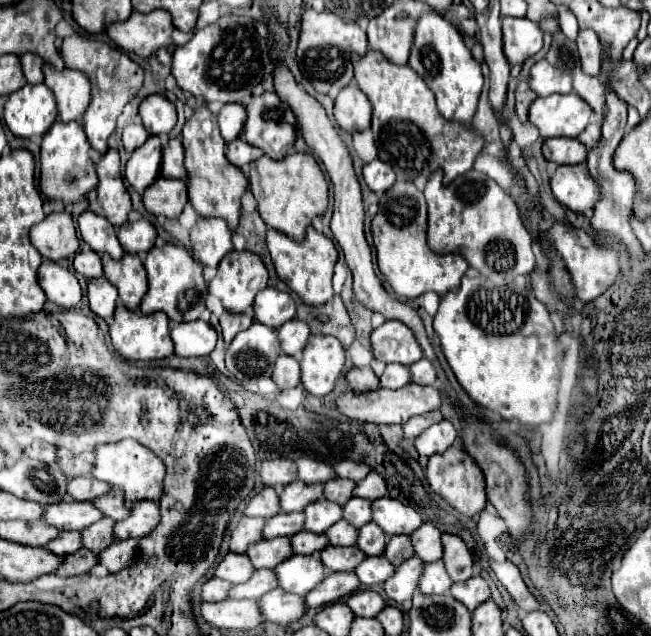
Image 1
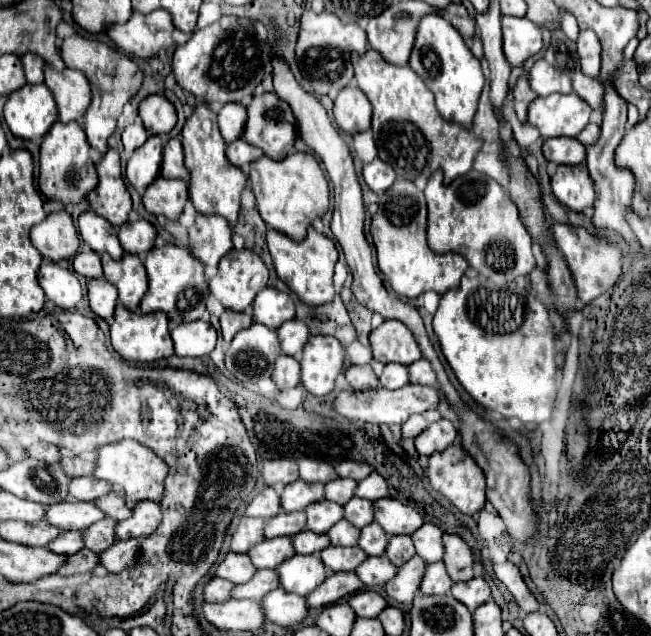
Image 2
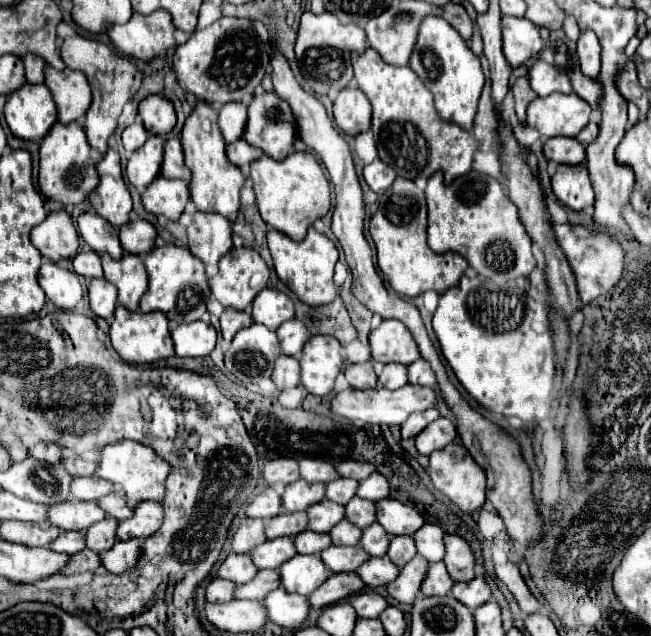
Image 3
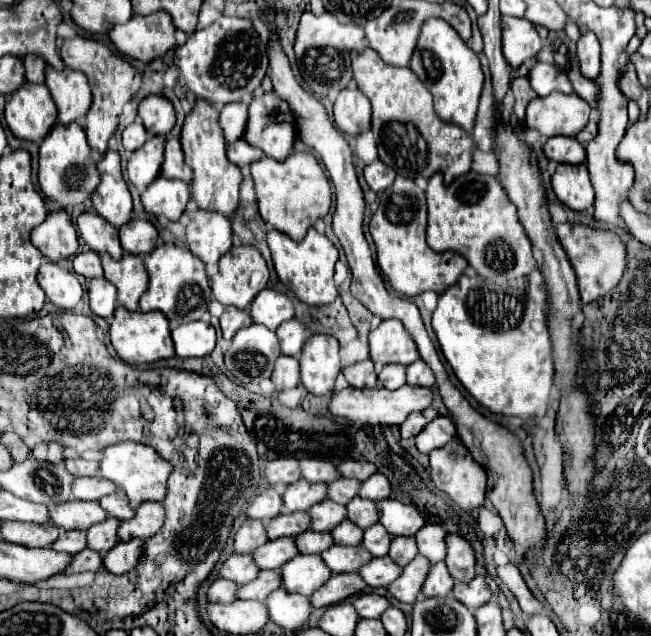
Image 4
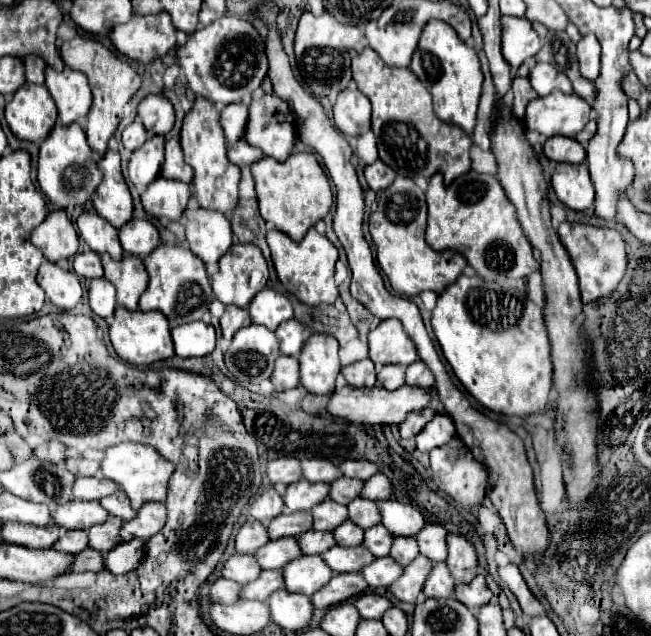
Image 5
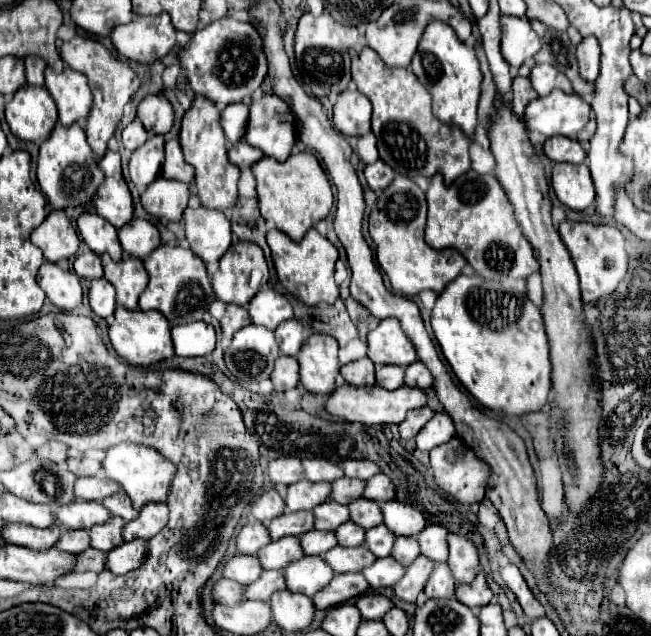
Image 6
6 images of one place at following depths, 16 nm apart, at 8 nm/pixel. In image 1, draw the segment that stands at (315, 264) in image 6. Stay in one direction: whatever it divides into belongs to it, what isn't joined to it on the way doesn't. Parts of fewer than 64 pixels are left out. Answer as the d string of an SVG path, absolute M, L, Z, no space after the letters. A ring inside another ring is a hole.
M308 226L304 240L296 242L292 238L288 238L286 234L270 228L266 232L266 244L268 244L268 252L272 256L278 278L282 282L286 282L290 286L290 290L296 292L306 304L316 306L316 304L324 304L324 302L332 300L332 296L334 296L332 270L338 260L338 250L330 238L326 238L322 232L316 232L312 226Z

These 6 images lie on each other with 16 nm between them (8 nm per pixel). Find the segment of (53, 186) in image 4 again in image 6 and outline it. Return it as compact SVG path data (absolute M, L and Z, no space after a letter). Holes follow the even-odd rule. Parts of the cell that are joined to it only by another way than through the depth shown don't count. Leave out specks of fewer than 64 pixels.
M56 124L50 138L40 144L40 156L38 156L38 170L36 178L40 184L40 190L50 200L50 204L58 210L84 206L94 196L96 188L102 184L104 174L100 172L92 148L86 142L86 134L80 128L80 124L62 126Z

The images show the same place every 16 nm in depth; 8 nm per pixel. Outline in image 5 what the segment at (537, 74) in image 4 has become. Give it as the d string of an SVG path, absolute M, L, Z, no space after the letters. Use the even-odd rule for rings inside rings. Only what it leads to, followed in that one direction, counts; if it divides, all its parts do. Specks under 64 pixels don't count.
M538 62L530 70L530 82L532 82L532 88L538 92L538 96L548 96L552 90L562 90L564 94L572 92L572 84L568 76L564 76L564 72L560 72L552 64Z

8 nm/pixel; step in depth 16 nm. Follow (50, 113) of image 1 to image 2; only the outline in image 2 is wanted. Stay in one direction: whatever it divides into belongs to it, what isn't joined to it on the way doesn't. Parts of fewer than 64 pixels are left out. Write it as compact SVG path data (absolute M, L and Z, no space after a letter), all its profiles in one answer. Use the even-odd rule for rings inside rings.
M26 84L8 96L4 120L18 138L44 136L58 120L56 102L46 84Z

